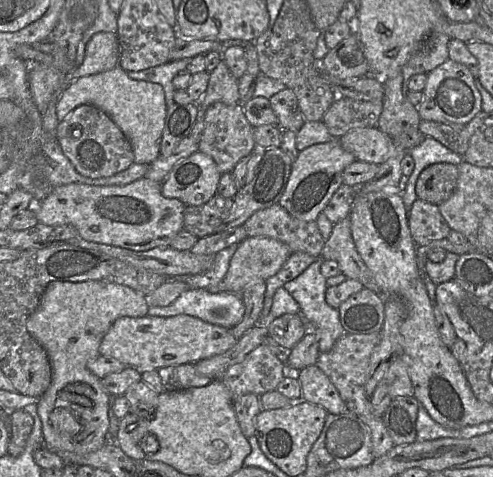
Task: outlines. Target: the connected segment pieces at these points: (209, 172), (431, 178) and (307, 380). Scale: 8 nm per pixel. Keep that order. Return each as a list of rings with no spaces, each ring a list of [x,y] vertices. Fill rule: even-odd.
[[[198,150],[173,166],[167,178],[161,183],[161,193],[166,198],[179,199],[186,206],[199,206],[217,194],[221,174],[214,160]]]
[[[435,163],[424,168],[416,181],[417,198],[440,205],[447,200],[457,183],[458,165]]]
[[[317,365],[301,369],[296,373],[296,377],[301,385],[303,400],[322,406],[332,414],[343,414],[348,411],[336,387]]]

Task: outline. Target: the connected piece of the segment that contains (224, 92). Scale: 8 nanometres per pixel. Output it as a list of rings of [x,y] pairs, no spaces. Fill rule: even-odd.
[[[221,60],[209,75],[207,89],[200,101],[197,102],[203,111],[216,102],[228,106],[240,103],[239,80],[232,75],[224,60]]]

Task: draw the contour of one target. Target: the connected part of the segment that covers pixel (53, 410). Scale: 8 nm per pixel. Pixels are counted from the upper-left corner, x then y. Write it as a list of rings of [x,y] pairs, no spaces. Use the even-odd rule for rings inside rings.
[[[52,281],[46,286],[37,308],[27,318],[25,324],[29,334],[46,350],[51,363],[51,383],[36,403],[46,449],[53,452],[70,451],[85,454],[98,450],[106,443],[110,426],[110,394],[102,386],[100,378],[88,370],[87,363],[100,356],[101,340],[116,319],[125,316],[143,317],[148,315],[148,310],[145,295],[115,282]]]

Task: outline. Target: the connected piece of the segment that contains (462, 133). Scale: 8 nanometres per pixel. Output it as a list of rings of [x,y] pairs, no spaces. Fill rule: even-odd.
[[[420,120],[418,130],[462,157],[468,148],[469,135],[464,124]]]

